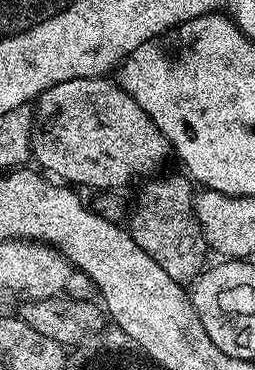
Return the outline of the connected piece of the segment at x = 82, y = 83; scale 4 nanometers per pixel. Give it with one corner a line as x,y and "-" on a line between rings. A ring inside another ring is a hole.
103,77
70,79
47,89
34,102
34,128
32,130
32,157
45,174
72,187
85,185
88,189
116,189
128,185
132,177
148,179
159,174
170,158
170,146
166,135
130,99
130,95
115,80

